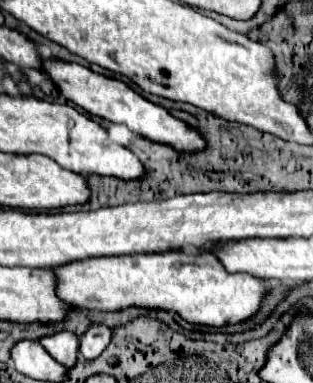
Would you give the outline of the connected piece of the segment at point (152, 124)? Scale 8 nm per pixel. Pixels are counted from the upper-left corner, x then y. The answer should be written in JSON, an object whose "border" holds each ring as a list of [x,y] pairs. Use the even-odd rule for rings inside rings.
{"border":[[[51,58],[43,60],[43,72],[57,84],[57,88],[61,90],[61,94],[67,100],[79,104],[91,116],[99,116],[99,118],[105,118],[105,120],[115,122],[115,124],[125,124],[137,136],[143,136],[143,138],[153,140],[157,144],[167,144],[167,146],[175,148],[177,152],[201,152],[201,150],[205,150],[205,140],[199,132],[195,132],[185,122],[177,120],[163,106],[151,104],[149,100],[145,100],[141,94],[131,90],[121,80],[107,78],[103,74],[95,74],[81,64],[55,62]]]}

